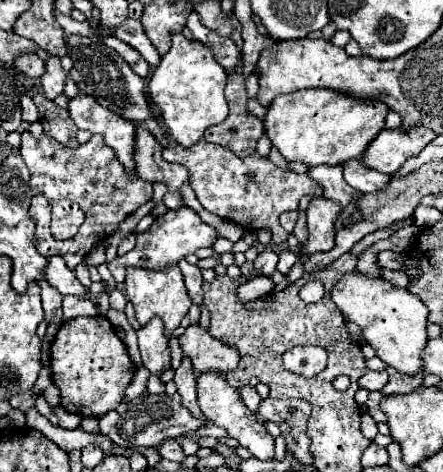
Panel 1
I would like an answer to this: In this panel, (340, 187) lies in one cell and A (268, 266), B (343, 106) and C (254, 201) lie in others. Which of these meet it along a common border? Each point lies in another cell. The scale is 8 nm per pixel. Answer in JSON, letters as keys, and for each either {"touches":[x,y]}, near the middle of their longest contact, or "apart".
{"A":"apart","B":{"touches":[325,164]},"C":{"touches":[315,181]}}

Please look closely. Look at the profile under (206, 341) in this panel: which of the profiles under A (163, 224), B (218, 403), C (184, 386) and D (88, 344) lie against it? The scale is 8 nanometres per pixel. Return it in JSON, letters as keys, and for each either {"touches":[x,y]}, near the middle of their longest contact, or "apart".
{"A":"apart","B":{"touches":[211,371]},"C":{"touches":[191,364]},"D":"apart"}

